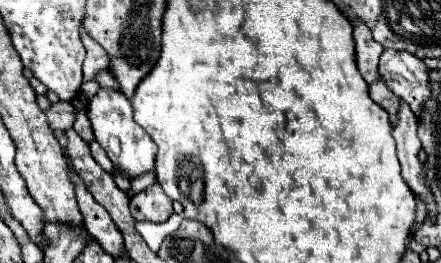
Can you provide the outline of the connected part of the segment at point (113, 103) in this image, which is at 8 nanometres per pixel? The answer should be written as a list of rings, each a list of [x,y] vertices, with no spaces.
[[[101,88],[99,94],[89,100],[87,116],[91,120],[91,126],[93,126],[93,132],[95,132],[95,140],[103,146],[103,150],[107,152],[107,156],[111,158],[111,162],[117,168],[125,170],[133,178],[139,178],[141,174],[155,170],[157,146],[151,140],[151,136],[139,124],[135,124],[131,102],[121,92]]]

